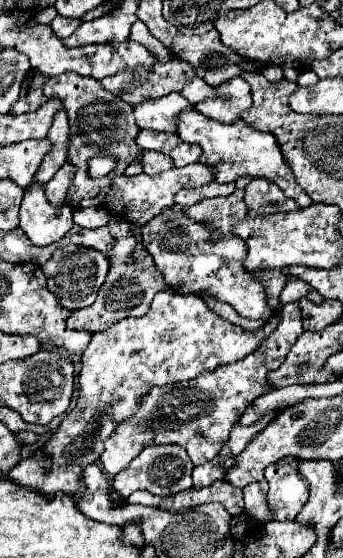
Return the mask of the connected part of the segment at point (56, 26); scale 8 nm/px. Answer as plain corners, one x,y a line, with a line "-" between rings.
57,16
57,18
51,22
51,28
53,28
53,32
55,32
59,38
71,36
79,26
81,26
81,20
71,20
71,18
63,18
63,16

